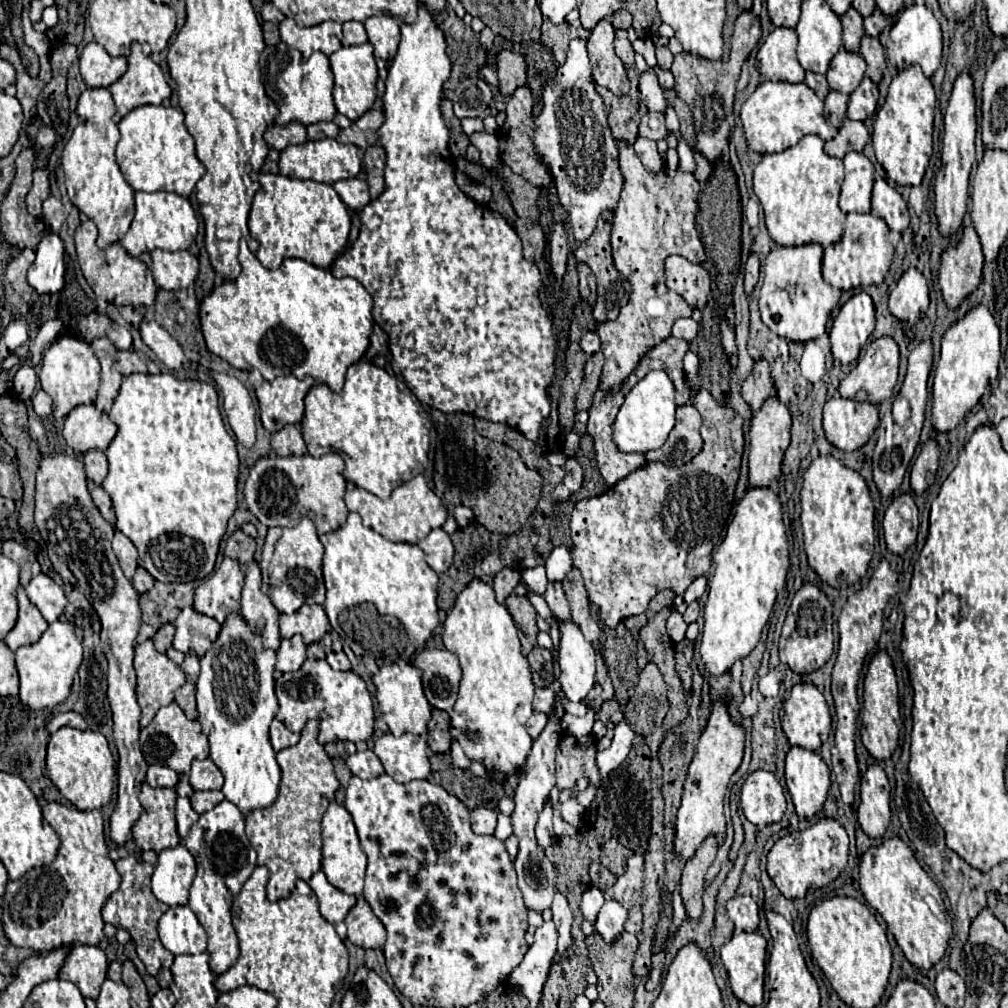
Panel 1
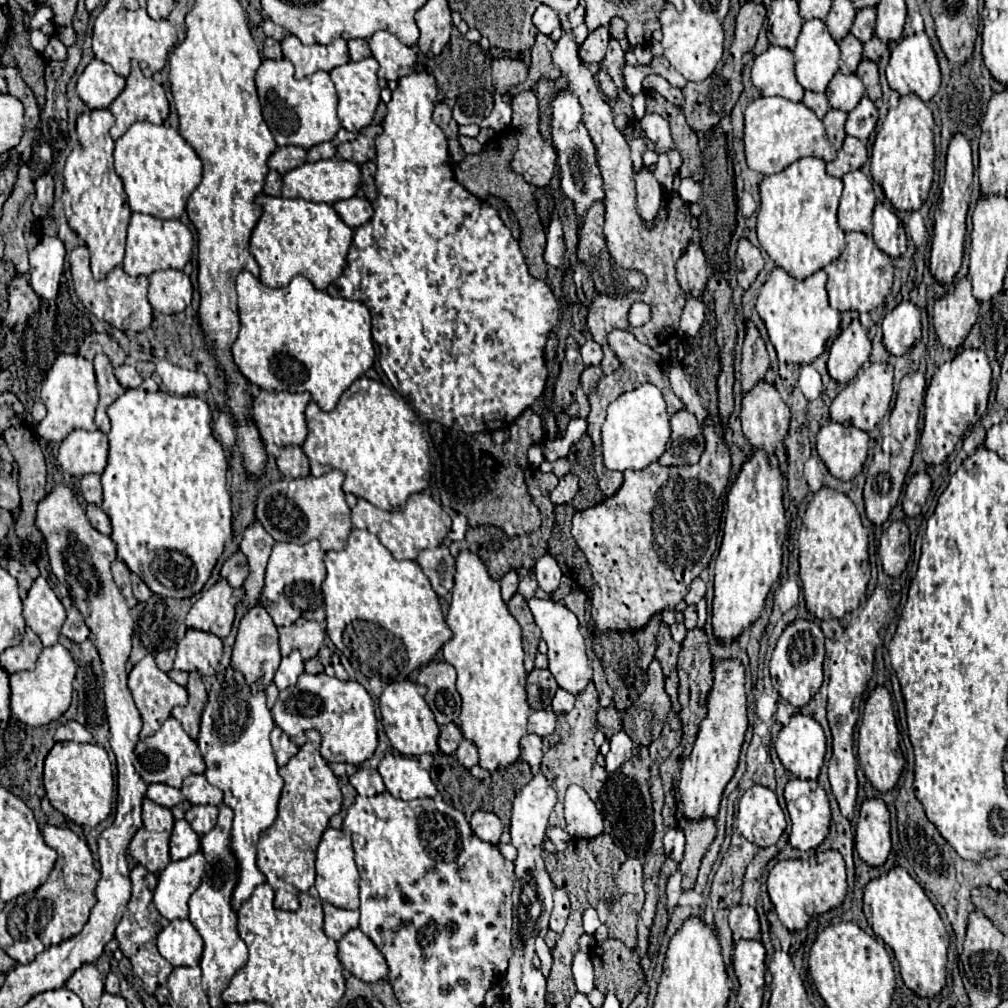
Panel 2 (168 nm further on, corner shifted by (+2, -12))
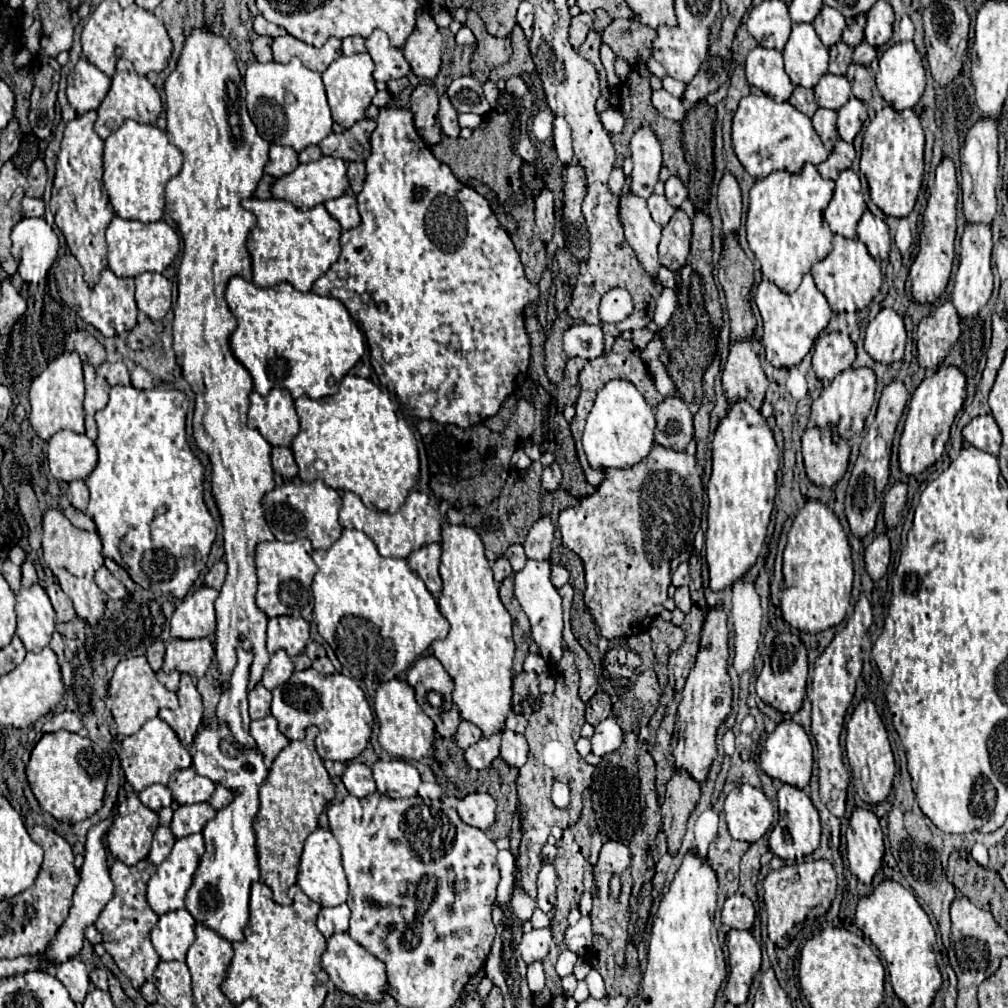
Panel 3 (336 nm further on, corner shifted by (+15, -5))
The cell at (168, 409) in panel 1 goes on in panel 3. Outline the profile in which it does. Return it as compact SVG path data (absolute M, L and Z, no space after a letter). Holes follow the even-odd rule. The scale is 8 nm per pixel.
M114 385L110 391L110 401L104 409L100 409L96 413L96 425L98 425L98 439L96 439L96 447L98 447L98 465L94 467L94 471L88 475L88 489L90 489L90 503L88 503L88 515L94 519L98 535L102 539L104 545L104 557L114 559L120 567L124 567L128 571L128 575L142 587L148 589L156 595L174 595L178 599L182 599L188 589L192 587L192 583L196 581L196 577L200 575L200 571L206 567L206 559L210 553L210 547L216 539L216 521L212 519L206 501L204 501L204 465L200 463L200 459L196 457L196 453L190 449L188 439L186 439L186 413L188 413L188 397L182 391L176 389L136 389L132 385Z

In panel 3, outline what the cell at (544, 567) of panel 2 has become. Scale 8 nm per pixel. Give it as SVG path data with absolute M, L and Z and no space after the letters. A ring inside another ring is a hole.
M542 517L540 521L536 521L524 541L526 557L534 559L534 561L546 561L550 557L552 537L554 537L554 527L552 527L550 519Z

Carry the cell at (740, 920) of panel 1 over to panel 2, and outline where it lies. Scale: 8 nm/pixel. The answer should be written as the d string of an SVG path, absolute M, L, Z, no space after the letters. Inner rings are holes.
M735 906L729 914L729 926L737 938L757 938L759 936L759 918L753 906Z

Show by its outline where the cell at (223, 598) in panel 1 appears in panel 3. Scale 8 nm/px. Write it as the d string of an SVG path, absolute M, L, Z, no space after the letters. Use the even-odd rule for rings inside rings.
M202 585L182 599L170 621L170 635L176 639L210 637L216 631L214 601L218 591Z

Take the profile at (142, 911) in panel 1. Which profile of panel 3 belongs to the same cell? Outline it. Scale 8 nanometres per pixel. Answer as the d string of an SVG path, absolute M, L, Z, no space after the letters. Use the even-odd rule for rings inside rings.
M142 859L134 867L128 867L122 861L116 861L110 867L110 877L114 881L116 891L114 891L114 897L110 899L110 903L106 905L106 909L100 913L98 921L94 923L94 927L102 933L102 939L104 939L102 945L112 955L118 969L124 975L128 975L134 989L140 989L146 981L152 979L152 973L160 961L160 957L156 955L156 951L152 949L152 943L150 943L150 931L158 921L158 915L146 903L146 883L148 883L146 873L144 873L146 865L148 865L148 877L150 877L156 871L156 865L146 859Z

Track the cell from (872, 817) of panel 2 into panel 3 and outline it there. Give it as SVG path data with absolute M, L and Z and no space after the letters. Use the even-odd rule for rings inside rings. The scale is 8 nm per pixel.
M856 807L846 831L850 871L864 883L870 883L882 865L884 839L878 817L870 809Z

